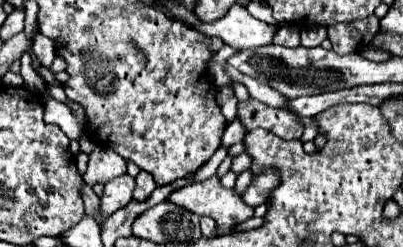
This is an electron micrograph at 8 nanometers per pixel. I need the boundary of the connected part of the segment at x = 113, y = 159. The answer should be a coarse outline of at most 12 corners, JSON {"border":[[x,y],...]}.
{"border":[[95,147],[83,175],[87,185],[127,173],[127,163],[107,147]]}

